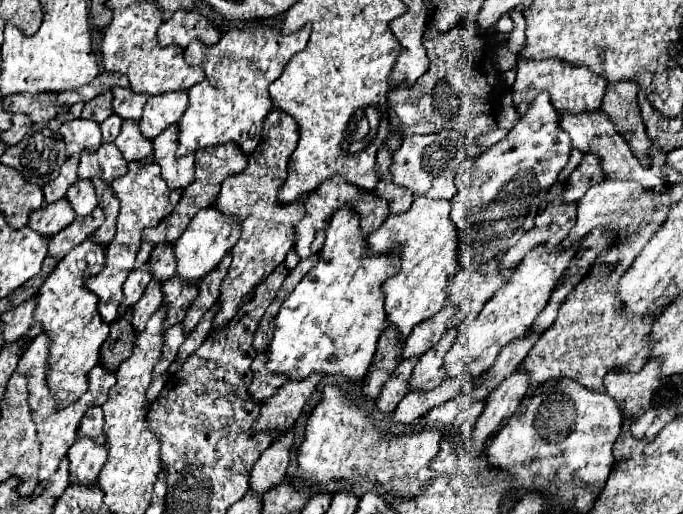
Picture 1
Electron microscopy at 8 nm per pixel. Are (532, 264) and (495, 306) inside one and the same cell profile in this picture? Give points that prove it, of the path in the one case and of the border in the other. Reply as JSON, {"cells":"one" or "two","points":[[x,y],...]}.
{"cells":"one","points":[[517,287]]}

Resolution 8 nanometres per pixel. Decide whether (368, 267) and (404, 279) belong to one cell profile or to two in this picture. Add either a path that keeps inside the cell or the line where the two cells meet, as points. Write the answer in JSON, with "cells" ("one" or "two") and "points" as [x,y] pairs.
{"cells":"two","points":[[367,240],[365,256],[377,257],[396,253],[400,258],[399,271],[394,276],[387,278],[382,285],[382,291],[385,295],[384,302]]}

